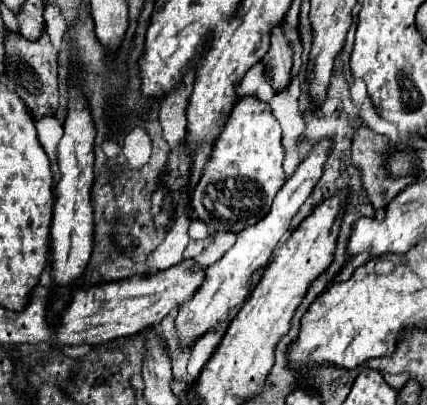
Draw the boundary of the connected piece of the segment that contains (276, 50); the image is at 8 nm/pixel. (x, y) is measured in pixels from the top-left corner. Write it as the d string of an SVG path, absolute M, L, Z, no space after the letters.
M282 26L272 30L272 46L268 54L262 58L266 70L272 74L272 82L276 92L286 90L290 84L290 70L292 70L292 46L282 36Z

